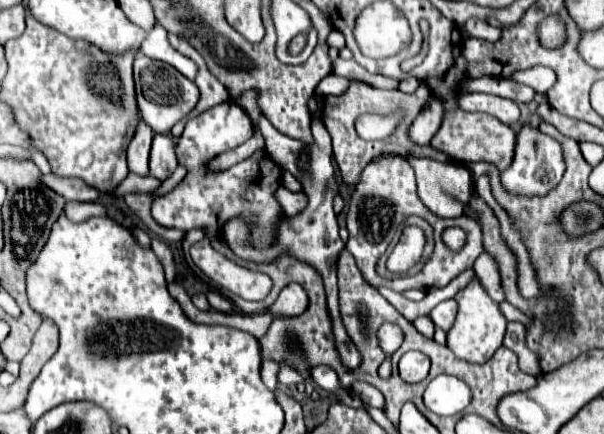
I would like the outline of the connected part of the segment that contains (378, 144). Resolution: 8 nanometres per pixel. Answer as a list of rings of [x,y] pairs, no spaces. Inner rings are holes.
[[[352,81],[348,91],[340,97],[326,97],[326,105],[324,105],[324,125],[332,137],[332,145],[334,145],[334,157],[336,157],[336,163],[342,171],[342,179],[346,183],[356,183],[362,169],[376,157],[380,155],[382,151],[386,153],[396,153],[396,155],[416,155],[416,157],[432,157],[436,161],[448,161],[448,157],[434,149],[432,145],[426,145],[426,147],[420,147],[420,145],[414,145],[414,141],[408,137],[408,127],[412,125],[412,121],[416,119],[416,115],[420,113],[420,109],[424,107],[424,103],[428,101],[430,97],[430,87],[426,83],[420,83],[418,91],[414,95],[406,95],[402,93],[400,89],[392,89],[392,91],[386,91],[386,89],[376,89],[376,87],[370,87],[366,83],[360,83],[360,81]],[[394,109],[404,109],[406,111],[406,117],[402,121],[402,125],[396,129],[396,133],[390,137],[390,139],[384,139],[384,141],[364,141],[356,135],[354,131],[354,121],[358,115],[362,113],[380,113],[380,115],[386,115]]]

